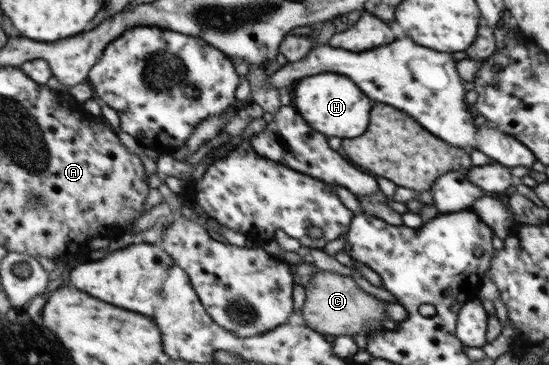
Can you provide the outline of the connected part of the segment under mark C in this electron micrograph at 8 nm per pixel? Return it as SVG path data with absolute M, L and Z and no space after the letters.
M317 269L316 273L310 279L310 286L306 289L306 301L300 310L302 319L299 323L312 328L321 335L356 335L380 332L384 329L384 320L386 319L386 302L373 298L364 292L354 282L350 276L338 274L336 272L323 271Z

